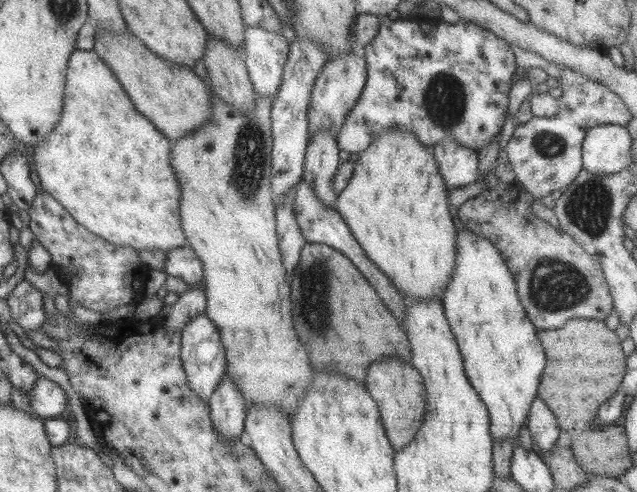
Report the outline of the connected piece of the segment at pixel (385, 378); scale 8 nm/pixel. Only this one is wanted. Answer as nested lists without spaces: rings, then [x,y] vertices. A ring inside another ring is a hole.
[[[382,358],[372,361],[366,370],[365,388],[376,402],[379,416],[390,445],[394,451],[408,444],[420,428],[426,411],[426,390],[421,375],[400,358]]]

